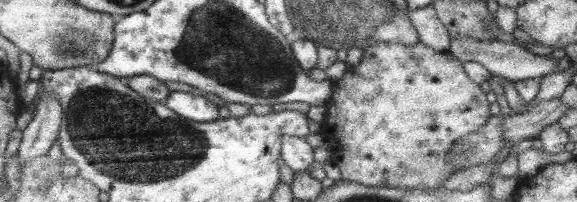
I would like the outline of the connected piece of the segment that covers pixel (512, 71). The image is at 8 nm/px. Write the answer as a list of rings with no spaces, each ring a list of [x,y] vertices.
[[[450,36],[448,52],[462,62],[468,60],[479,62],[491,72],[491,75],[502,77],[502,79],[513,81],[514,83],[528,81],[529,79],[538,80],[544,76],[550,75],[554,72],[558,64],[558,60],[548,59],[548,56],[530,53],[530,51],[518,43],[505,43],[498,39],[481,41],[472,37]]]

